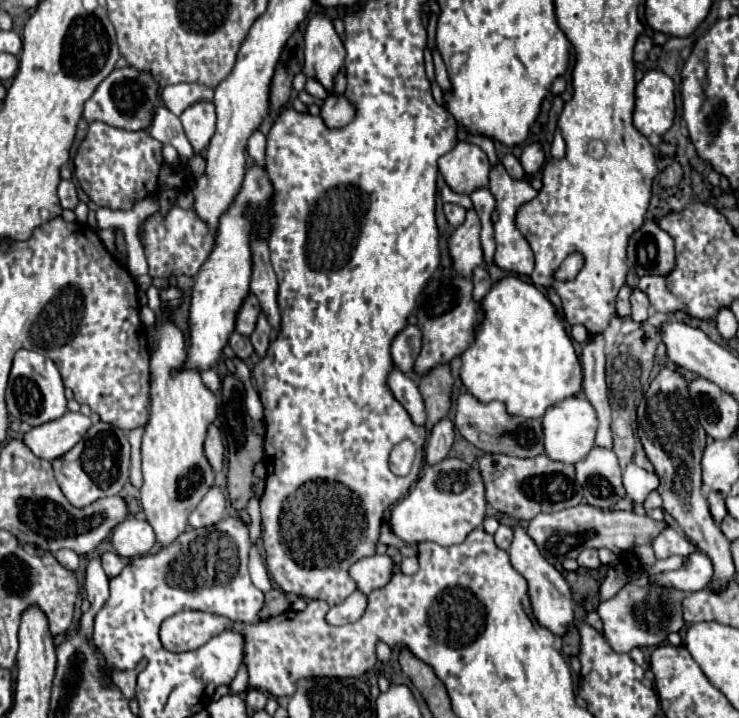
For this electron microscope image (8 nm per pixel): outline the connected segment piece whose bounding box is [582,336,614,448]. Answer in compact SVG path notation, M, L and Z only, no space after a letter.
M592 336L586 340L582 352L582 390L590 404L596 408L598 414L598 432L596 432L596 446L612 448L612 430L610 430L610 404L608 404L608 386L604 378L604 338Z

